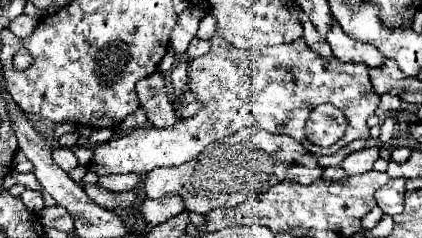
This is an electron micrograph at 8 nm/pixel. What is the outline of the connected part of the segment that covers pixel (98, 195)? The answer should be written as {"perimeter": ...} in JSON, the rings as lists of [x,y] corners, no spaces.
{"perimeter":[[[78,182],[84,192],[88,194],[88,198],[92,198],[92,202],[108,208],[108,210],[118,210],[118,208],[130,208],[136,200],[136,194],[134,192],[110,192],[98,184],[84,184],[84,182]]]}

